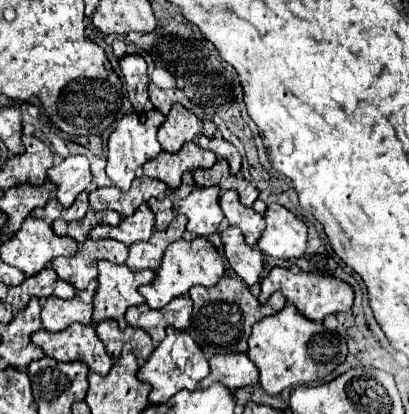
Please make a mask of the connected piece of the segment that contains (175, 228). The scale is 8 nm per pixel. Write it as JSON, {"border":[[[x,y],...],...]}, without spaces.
{"border":[[[177,215],[169,227],[165,231],[155,231],[153,237],[149,241],[141,241],[141,243],[133,243],[129,247],[129,259],[127,259],[127,267],[131,271],[143,271],[143,269],[151,269],[151,271],[157,271],[159,265],[161,265],[161,259],[163,259],[163,253],[165,249],[181,239],[183,231],[185,231],[185,217]]]}

